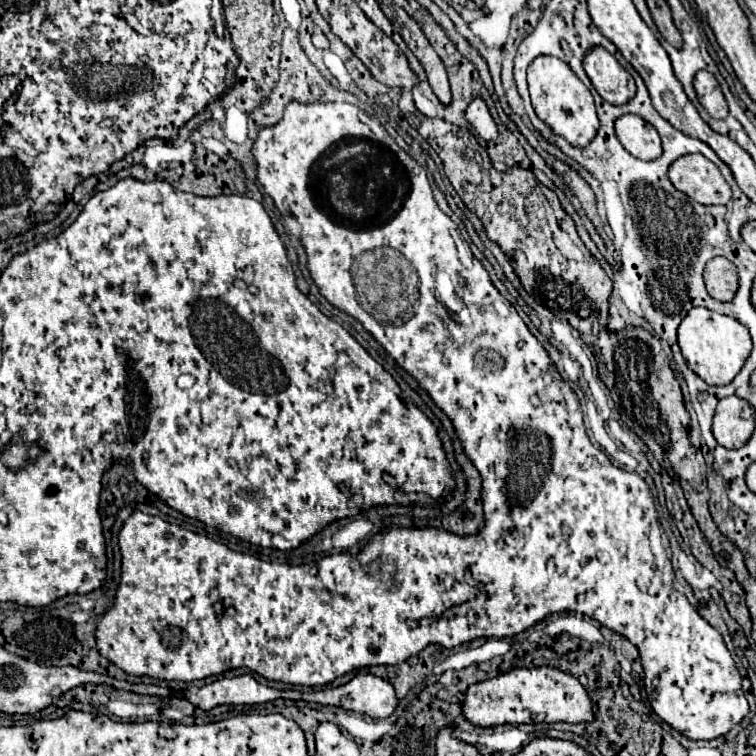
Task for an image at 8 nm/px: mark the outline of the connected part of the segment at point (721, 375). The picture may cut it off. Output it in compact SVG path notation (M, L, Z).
M691 308L683 318L683 322L679 324L677 336L687 366L699 378L717 386L731 382L735 374L741 370L743 362L747 360L747 354L751 352L749 330L743 324L739 324L735 318L711 312L707 308Z

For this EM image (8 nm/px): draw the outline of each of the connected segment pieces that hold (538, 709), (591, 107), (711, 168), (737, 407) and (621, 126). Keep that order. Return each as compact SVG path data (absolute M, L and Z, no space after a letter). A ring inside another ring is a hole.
M515 668L505 674L499 674L491 680L477 682L467 688L463 698L463 716L473 724L481 728L493 728L501 724L531 724L533 716L547 714L547 722L593 722L595 712L593 704L587 696L587 690L581 686L581 682L565 674L557 668Z
M537 56L527 68L527 84L537 116L553 130L553 134L563 136L571 146L577 148L585 148L597 136L599 118L593 96L563 60L555 56Z
M685 154L677 158L667 172L671 184L699 204L727 204L731 188L719 168L703 154Z
M737 396L721 398L713 416L713 436L723 448L741 448L753 434L755 410Z
M623 114L615 120L615 132L623 148L641 160L651 160L661 154L657 130L637 114Z

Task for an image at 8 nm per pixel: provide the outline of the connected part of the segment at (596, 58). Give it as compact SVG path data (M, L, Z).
M593 46L585 52L583 70L601 98L611 104L623 104L635 94L633 76L603 46Z

